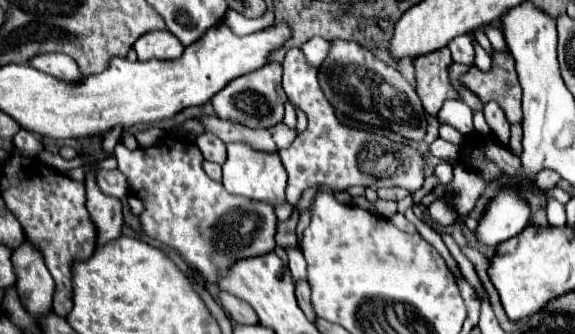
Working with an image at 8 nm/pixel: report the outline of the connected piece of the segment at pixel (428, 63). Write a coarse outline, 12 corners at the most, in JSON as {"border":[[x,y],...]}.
{"border":[[448,48],[414,60],[424,110],[458,98],[448,80]]}

